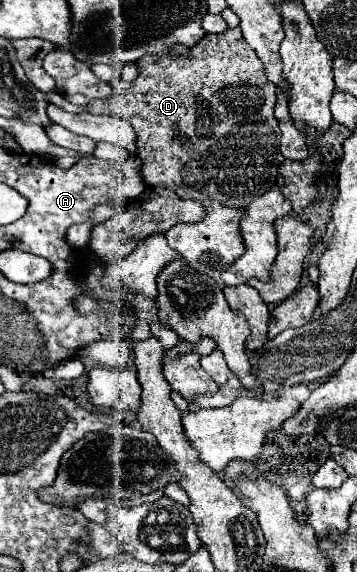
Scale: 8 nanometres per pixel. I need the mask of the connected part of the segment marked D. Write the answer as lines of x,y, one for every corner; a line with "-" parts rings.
228,27
224,33
210,33
204,35
186,57
156,57
156,55
144,55
138,61
138,77
134,81
122,81
116,79
112,83
112,95
104,101
92,101
88,103
88,111
92,115
116,115
124,121
128,121
134,131
136,131
136,155
142,159
140,165
140,175
144,179
144,183
148,187
166,187
172,189
178,197
182,199
194,199
194,201
202,201
202,199
214,199
220,201
222,205
228,207
236,207
236,209
244,209
244,205
248,205
254,197
264,195
268,189
274,187
276,183
276,169
278,165
284,161
284,155
280,153
280,129
278,129
278,121
274,117
274,103
276,103
276,85
272,81
268,81
266,73
264,73
264,65
262,61
256,57
254,49
244,41
240,27

